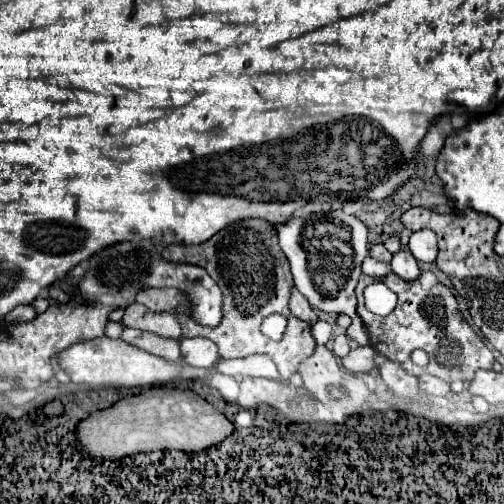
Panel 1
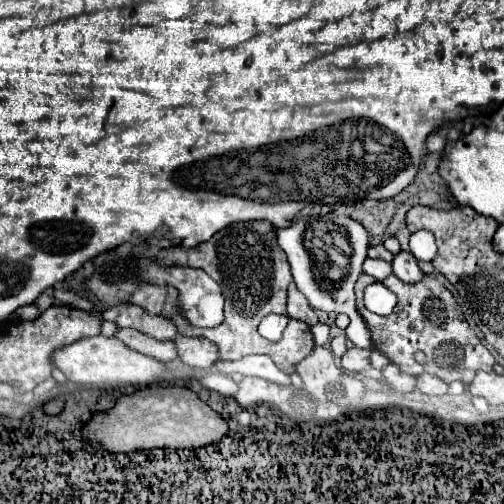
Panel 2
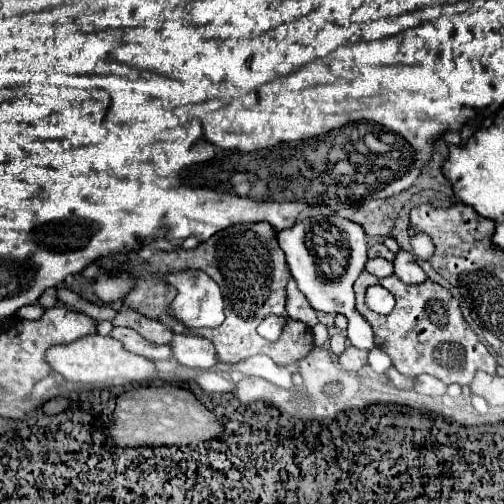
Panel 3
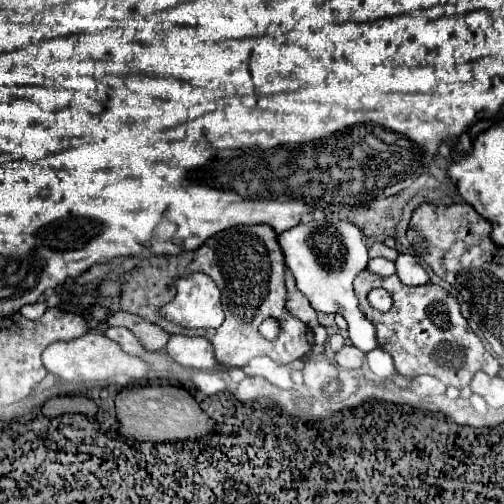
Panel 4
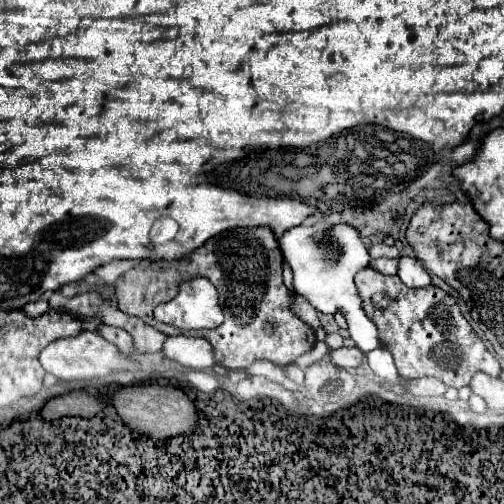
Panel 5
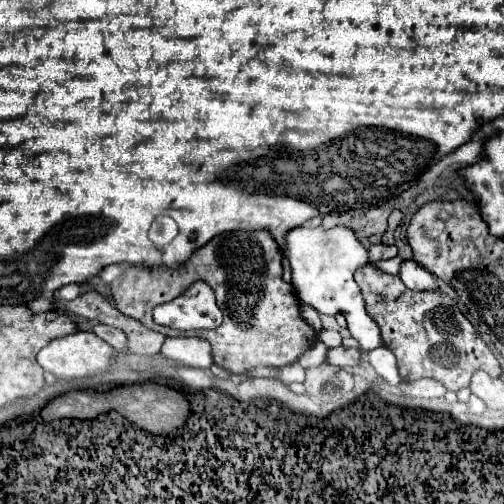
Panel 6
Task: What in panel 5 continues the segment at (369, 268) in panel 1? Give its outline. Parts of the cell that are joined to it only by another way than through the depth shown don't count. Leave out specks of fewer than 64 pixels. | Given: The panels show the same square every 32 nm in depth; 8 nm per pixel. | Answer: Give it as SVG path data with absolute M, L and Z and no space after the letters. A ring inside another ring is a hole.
M386 258L370 260L370 268L380 274L396 274L396 258L394 260L386 260Z

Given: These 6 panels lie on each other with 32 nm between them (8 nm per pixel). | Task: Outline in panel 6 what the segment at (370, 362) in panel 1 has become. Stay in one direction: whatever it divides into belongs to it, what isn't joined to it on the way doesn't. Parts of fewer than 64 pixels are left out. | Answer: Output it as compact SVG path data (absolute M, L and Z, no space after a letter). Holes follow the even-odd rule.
M338 346L338 348L328 350L326 360L328 360L330 364L334 364L334 366L350 368L350 366L358 366L358 364L360 364L360 360L362 360L362 352L360 352L360 350L356 350L356 348Z

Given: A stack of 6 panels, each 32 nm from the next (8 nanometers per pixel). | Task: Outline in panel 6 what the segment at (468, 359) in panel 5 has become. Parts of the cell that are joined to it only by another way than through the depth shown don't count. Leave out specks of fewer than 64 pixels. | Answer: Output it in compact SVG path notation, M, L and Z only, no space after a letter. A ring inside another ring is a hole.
M372 264L358 268L354 280L362 290L368 316L380 326L384 346L396 356L402 380L436 378L448 390L460 390L470 384L470 376L476 370L484 370L492 378L500 376L502 368L498 358L478 336L476 328L464 318L456 302L442 290L412 292L404 288L400 276L384 274L378 268L372 268ZM380 296L384 302L378 300Z

